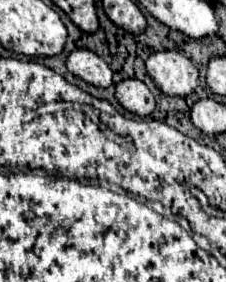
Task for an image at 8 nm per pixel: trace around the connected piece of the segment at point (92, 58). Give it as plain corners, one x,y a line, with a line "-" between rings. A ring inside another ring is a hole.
74,49
66,59
66,67
70,73
96,87
112,85
110,67
104,63
104,59
100,59
90,49

